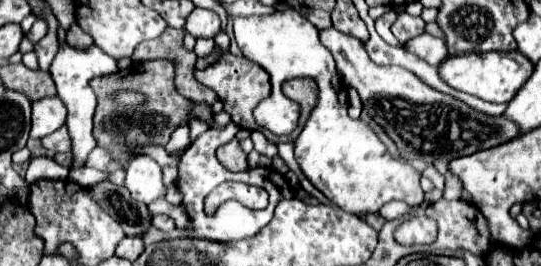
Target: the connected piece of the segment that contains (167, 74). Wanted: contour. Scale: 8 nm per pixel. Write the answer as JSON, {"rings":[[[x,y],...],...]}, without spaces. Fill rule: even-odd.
{"rings":[[[155,59],[155,61],[145,61],[145,63],[133,63],[127,71],[113,73],[107,77],[95,77],[91,79],[91,89],[97,95],[97,109],[95,109],[95,127],[93,127],[93,137],[101,147],[105,147],[119,163],[127,165],[135,155],[129,151],[139,147],[139,145],[167,145],[171,133],[183,125],[189,123],[191,117],[197,117],[205,123],[211,123],[213,111],[207,103],[195,103],[185,97],[181,97],[175,91],[173,85],[175,77],[175,63],[171,59]],[[131,89],[131,91],[141,91],[149,103],[145,107],[121,107],[121,103],[115,103],[113,95],[117,91]]]}

